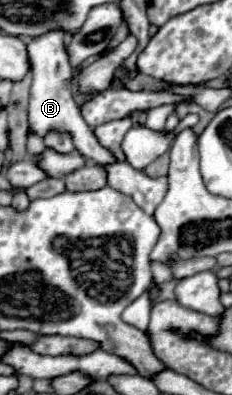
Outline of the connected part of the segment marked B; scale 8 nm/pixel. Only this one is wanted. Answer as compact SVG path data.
M55 29L53 33L43 33L41 37L33 37L33 41L27 45L27 51L31 61L31 71L33 71L33 85L29 95L29 129L41 137L51 129L69 131L73 135L75 147L87 159L99 165L117 163L117 157L109 153L109 149L101 147L101 143L97 141L91 127L85 123L85 119L81 117L81 111L75 105L73 87L69 83L73 77L73 67L69 65L69 59L65 53L65 31Z

